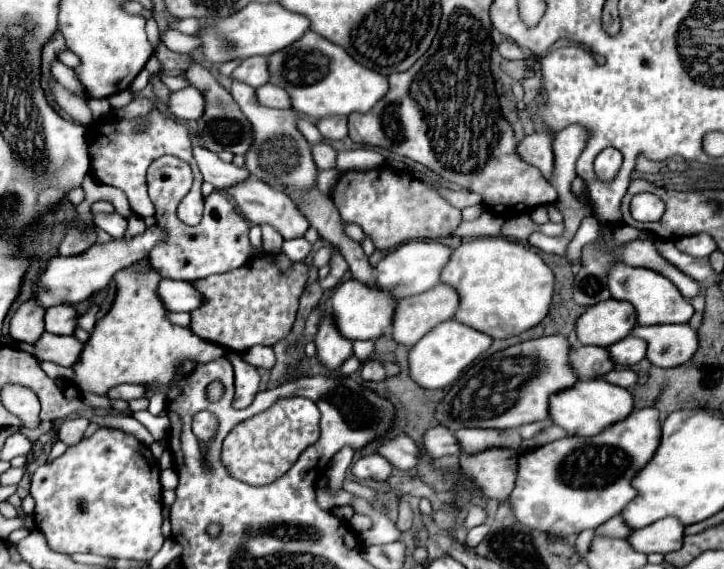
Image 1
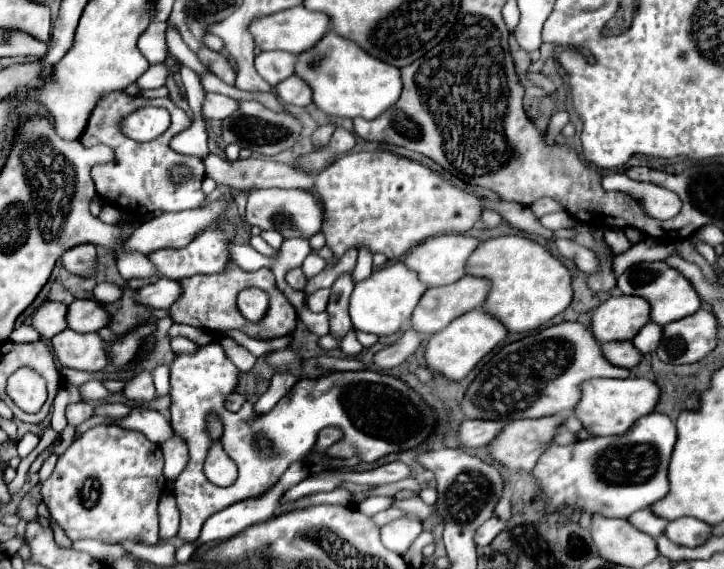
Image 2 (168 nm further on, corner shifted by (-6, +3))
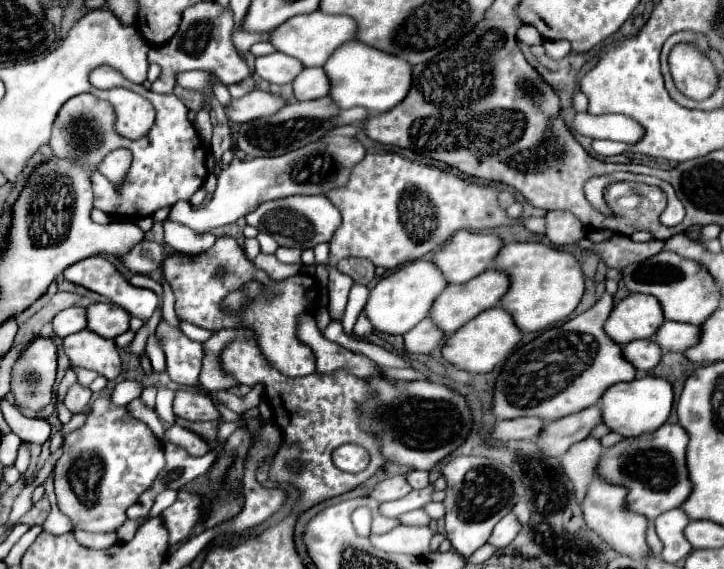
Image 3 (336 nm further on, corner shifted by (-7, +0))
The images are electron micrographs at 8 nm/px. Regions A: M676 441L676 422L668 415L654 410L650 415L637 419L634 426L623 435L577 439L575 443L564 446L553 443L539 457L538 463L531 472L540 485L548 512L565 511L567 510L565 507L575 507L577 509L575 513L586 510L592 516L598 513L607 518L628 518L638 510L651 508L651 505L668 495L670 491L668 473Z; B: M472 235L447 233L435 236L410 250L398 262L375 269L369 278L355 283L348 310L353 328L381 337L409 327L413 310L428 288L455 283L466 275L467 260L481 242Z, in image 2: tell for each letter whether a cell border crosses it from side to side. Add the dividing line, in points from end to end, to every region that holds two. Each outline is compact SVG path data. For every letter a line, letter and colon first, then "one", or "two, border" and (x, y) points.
A: one
B: two, border (403, 259), (402, 261), (428, 287)

